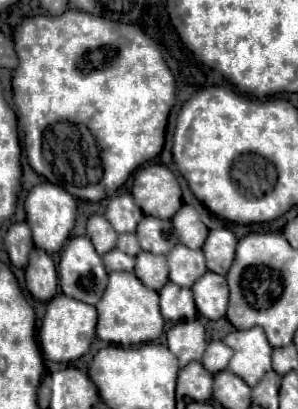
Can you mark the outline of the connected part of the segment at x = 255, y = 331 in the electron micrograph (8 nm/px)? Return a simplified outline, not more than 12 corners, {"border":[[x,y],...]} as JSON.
{"border":[[260,327],[232,331],[228,369],[250,387],[272,369]]}

